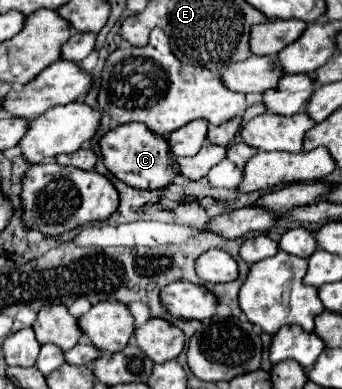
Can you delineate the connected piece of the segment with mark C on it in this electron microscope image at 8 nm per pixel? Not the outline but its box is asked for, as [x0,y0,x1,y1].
[98,124,178,188]

